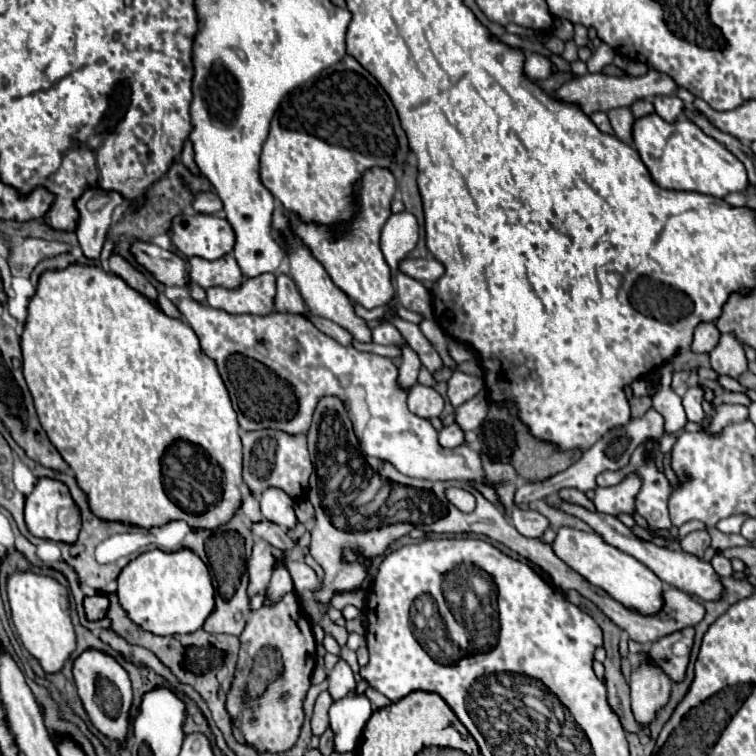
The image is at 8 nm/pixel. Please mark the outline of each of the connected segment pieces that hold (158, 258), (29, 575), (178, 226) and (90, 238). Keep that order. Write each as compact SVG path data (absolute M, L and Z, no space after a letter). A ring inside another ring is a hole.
M136 241L132 245L132 253L136 261L142 267L146 267L160 283L178 285L178 287L186 287L190 283L186 261L176 253L142 241Z
M14 571L12 575L8 575L6 591L12 609L12 621L24 647L40 661L46 673L62 669L64 661L76 647L74 627L70 619L70 597L66 587L62 587L54 577L48 575L36 575L32 571Z
M178 215L170 225L174 245L186 257L198 255L204 259L220 259L234 249L234 229L230 223L216 215Z
M86 189L78 199L76 199L76 209L80 213L78 223L76 223L76 237L82 245L82 251L88 259L98 259L100 249L106 239L106 231L110 227L110 215L112 211L124 203L124 197L116 191L110 191L110 203L98 211L98 213L88 213L86 211L86 201L92 197L92 189Z

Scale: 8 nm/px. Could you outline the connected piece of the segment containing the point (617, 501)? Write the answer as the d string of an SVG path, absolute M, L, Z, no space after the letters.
M628 473L618 485L614 487L596 487L594 505L598 511L608 515L620 515L636 513L636 495L642 487L642 477L638 473Z

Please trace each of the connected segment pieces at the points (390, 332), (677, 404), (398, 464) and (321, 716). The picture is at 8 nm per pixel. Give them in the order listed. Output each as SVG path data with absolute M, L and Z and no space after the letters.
M382 323L382 325L374 327L372 337L374 337L374 343L380 343L380 345L390 345L390 343L402 345L404 343L400 331L392 323Z
M669 362L662 367L661 389L652 397L652 407L664 417L664 433L668 433L668 435L680 433L688 423L688 417L682 409L682 399L670 391L673 373L672 363Z
M180 299L178 309L188 319L188 325L196 331L204 353L216 361L222 381L230 393L234 411L238 413L238 423L242 429L254 431L272 427L272 429L282 429L286 433L304 433L310 427L310 417L320 397L336 395L346 403L350 421L354 425L354 433L366 455L390 461L400 473L416 479L428 479L428 481L454 479L476 485L480 483L490 485L476 451L472 451L468 445L460 445L454 449L442 447L432 423L424 417L414 415L408 409L410 389L400 387L398 367L388 357L358 351L352 345L344 347L332 337L318 331L304 315L286 315L276 311L266 317L230 315L218 309L210 309L192 299Z
M322 691L316 699L314 713L312 713L312 733L322 735L324 729L328 727L328 707L332 703L332 695L328 691Z

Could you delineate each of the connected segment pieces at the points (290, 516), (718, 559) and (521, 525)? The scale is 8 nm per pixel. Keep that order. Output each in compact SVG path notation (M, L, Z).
M268 487L266 491L260 493L260 509L262 515L272 521L278 523L286 529L294 529L296 527L296 515L294 515L294 499L290 495L286 495L282 489L278 487Z
M716 553L710 563L712 563L714 571L716 571L720 577L730 577L730 575L732 575L732 565L730 565L730 561L728 561L722 553Z
M514 507L512 509L512 523L514 527L524 535L524 537L542 537L544 529L550 525L548 519L544 515L540 515L538 511L532 509L520 509Z

